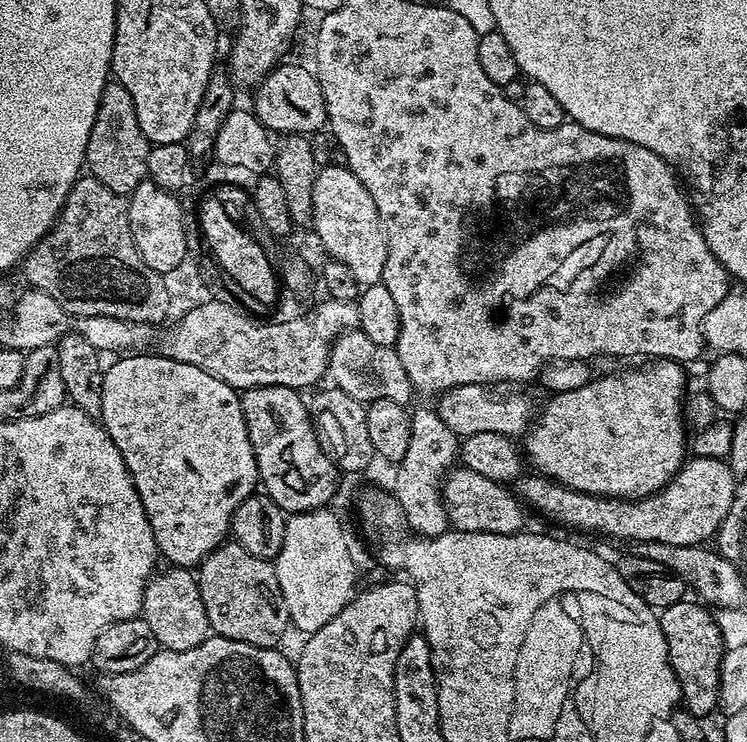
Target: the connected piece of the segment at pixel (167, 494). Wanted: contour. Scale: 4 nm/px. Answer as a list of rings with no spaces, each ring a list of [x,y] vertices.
[[[124,354],[119,357],[121,360],[114,361],[110,366],[107,365],[102,382],[102,408],[99,419],[108,432],[109,438],[114,442],[114,446],[118,446],[118,450],[128,467],[128,472],[132,475],[134,486],[142,498],[142,506],[146,510],[148,521],[154,530],[157,553],[163,559],[165,556],[169,560],[169,565],[192,570],[199,565],[201,560],[206,559],[215,548],[220,547],[229,539],[232,519],[241,502],[257,491],[260,471],[256,465],[256,458],[237,389],[210,374],[206,374],[206,370],[202,370],[198,366],[190,366],[186,362],[171,360],[168,356],[159,354],[153,354],[153,356],[138,355],[142,354]]]

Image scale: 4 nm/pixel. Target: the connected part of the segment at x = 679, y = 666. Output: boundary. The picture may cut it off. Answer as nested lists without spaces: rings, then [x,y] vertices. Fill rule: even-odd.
[[[682,599],[674,606],[663,609],[659,618],[670,666],[680,683],[683,707],[691,716],[705,718],[712,711],[717,711],[720,702],[720,671],[726,649],[715,615],[703,603],[691,599]]]

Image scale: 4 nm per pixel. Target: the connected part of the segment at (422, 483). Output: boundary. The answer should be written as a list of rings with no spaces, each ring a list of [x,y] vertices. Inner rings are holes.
[[[435,411],[411,413],[412,433],[410,446],[406,450],[406,458],[395,465],[396,481],[390,487],[391,495],[396,497],[398,506],[404,515],[405,525],[415,535],[423,538],[440,536],[449,531],[450,525],[447,512],[441,497],[441,487],[450,469],[457,463],[460,440],[440,420]]]

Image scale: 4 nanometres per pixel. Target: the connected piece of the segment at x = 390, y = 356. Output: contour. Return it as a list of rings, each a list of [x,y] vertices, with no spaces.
[[[345,330],[331,341],[328,372],[330,380],[332,376],[331,383],[346,390],[350,398],[365,402],[390,398],[390,402],[411,405],[414,389],[395,347],[378,346],[378,342],[370,342],[370,338],[366,338],[366,334],[359,330]]]

